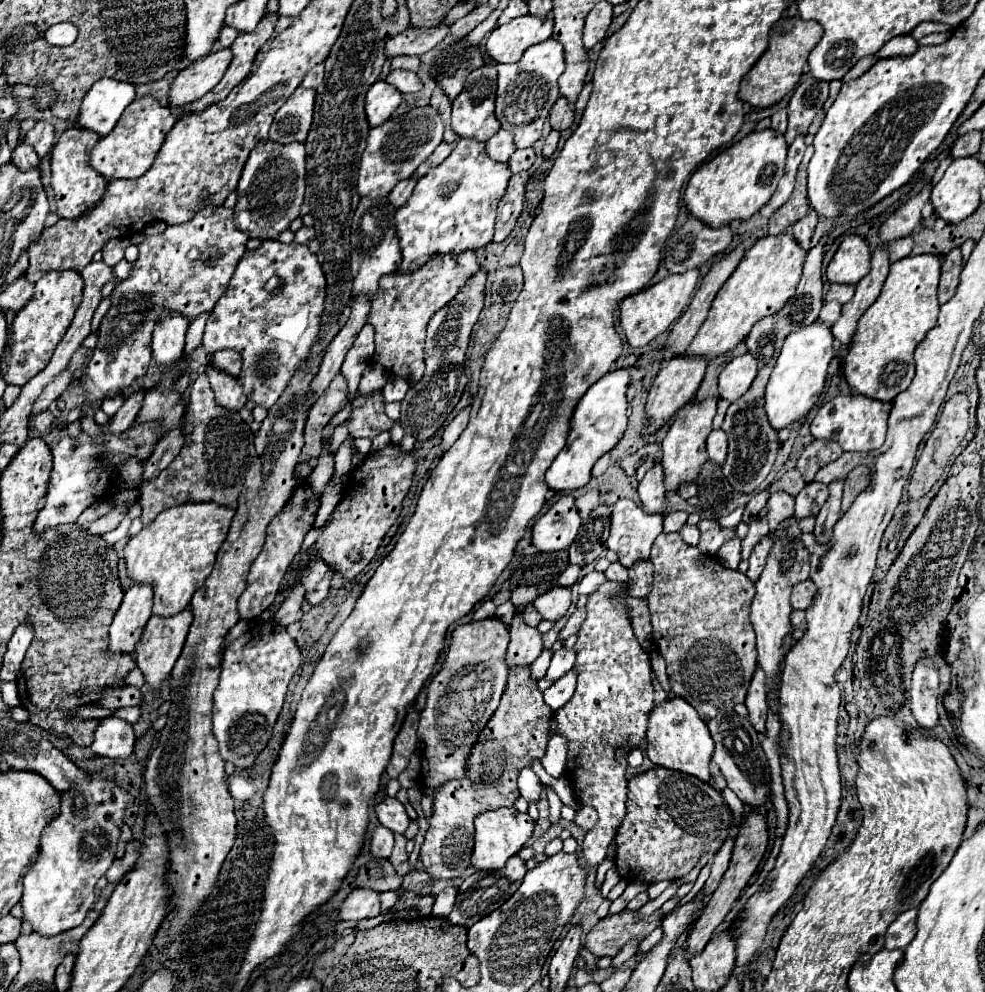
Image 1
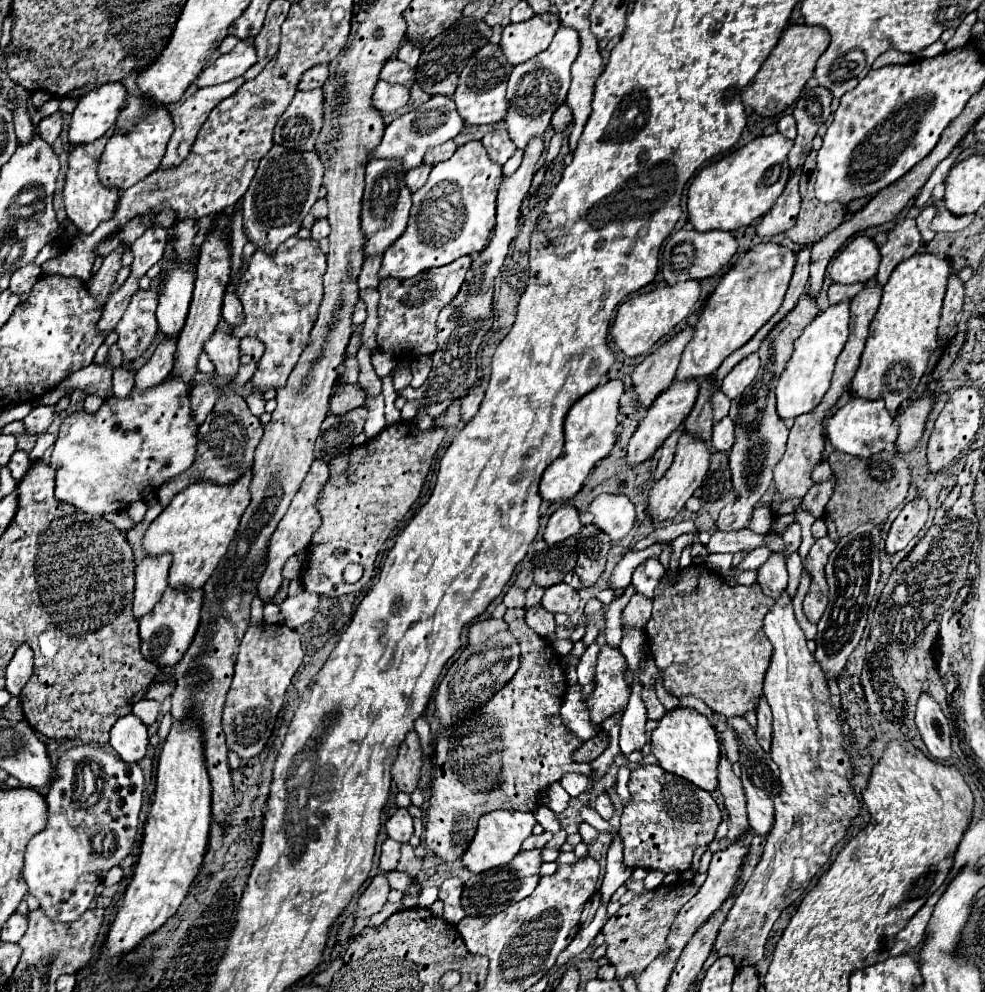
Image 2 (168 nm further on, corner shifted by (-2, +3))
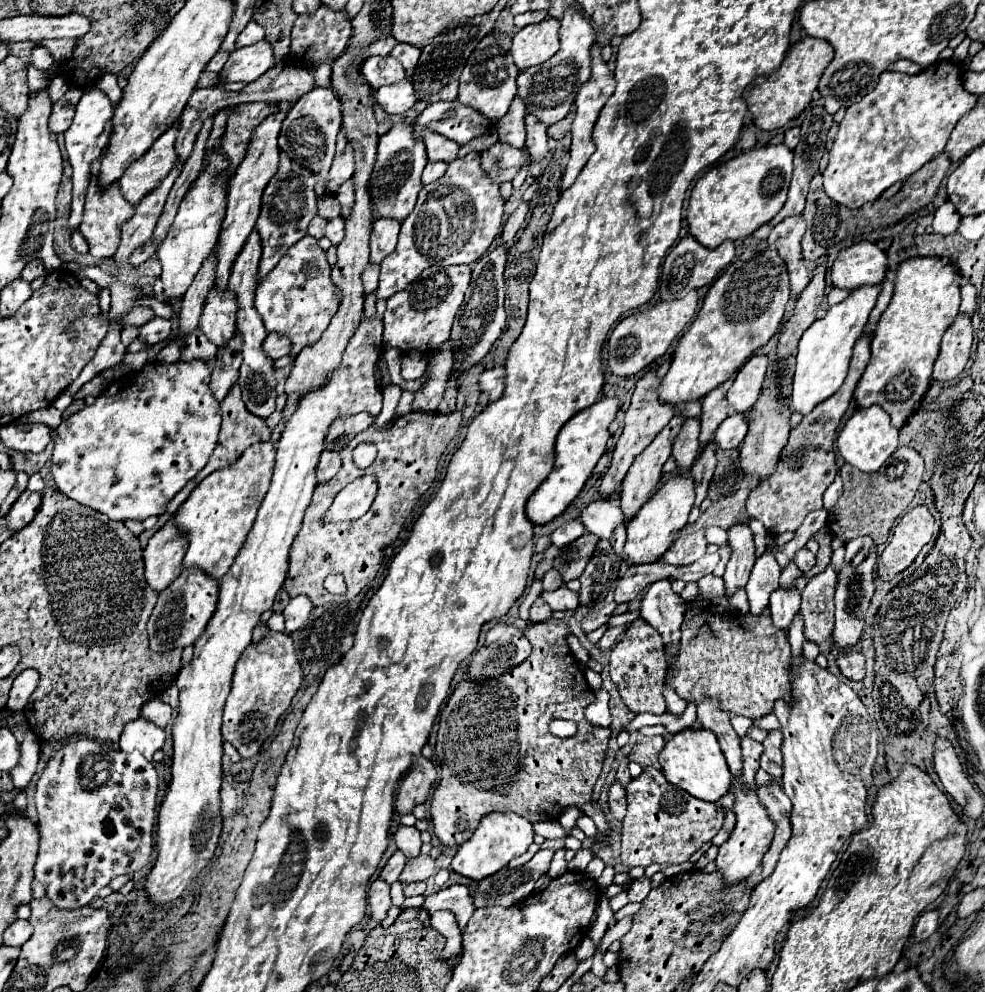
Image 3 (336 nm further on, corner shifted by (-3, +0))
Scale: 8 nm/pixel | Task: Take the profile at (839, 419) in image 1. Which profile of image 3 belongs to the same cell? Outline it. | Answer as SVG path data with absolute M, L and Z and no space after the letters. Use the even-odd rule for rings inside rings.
M869 407L869 409L855 411L853 417L845 423L845 427L839 433L837 447L839 447L841 457L849 465L857 467L859 471L873 473L873 471L879 471L879 467L887 461L887 457L897 449L899 445L897 437L899 437L899 429L891 425L889 415L881 407Z

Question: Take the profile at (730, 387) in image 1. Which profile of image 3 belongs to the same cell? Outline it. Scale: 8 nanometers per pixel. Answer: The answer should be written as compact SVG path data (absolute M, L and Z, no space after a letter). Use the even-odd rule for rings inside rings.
M755 355L751 357L737 373L731 389L727 391L727 399L729 405L737 411L737 413L745 413L749 411L759 393L761 393L761 385L763 385L763 377L767 371L767 357L765 355Z

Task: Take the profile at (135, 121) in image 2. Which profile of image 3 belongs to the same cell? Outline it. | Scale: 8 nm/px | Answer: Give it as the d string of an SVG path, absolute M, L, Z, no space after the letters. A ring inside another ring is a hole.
M175 127L165 131L143 157L139 157L131 167L127 167L127 171L119 179L123 197L131 205L137 205L145 195L159 187L159 183L173 169L177 161L175 137L177 137Z

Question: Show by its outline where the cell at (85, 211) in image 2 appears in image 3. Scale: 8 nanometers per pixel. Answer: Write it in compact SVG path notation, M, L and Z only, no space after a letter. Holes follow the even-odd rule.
M101 157L95 161L95 167L91 167L93 177L91 177L91 187L87 191L85 213L83 213L83 223L81 223L79 231L89 243L89 253L95 259L105 261L105 259L113 259L113 255L117 253L117 247L119 247L119 241L121 241L121 227L123 227L125 221L129 221L133 217L135 207L125 201L125 197L121 195L117 183L113 183L109 189L99 189L99 185L97 185L99 165L101 165Z

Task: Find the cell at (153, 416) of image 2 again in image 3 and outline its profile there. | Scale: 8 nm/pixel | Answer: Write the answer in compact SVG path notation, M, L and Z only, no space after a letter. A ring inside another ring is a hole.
M153 361L153 363L147 363L145 369L139 369L139 371L133 371L133 373L127 373L119 379L115 379L105 387L105 391L97 397L97 401L93 405L87 405L83 407L81 411L73 413L71 417L67 417L55 431L53 435L53 441L55 441L55 447L53 447L53 467L51 467L51 473L55 477L55 483L57 483L57 489L67 495L69 499L81 503L81 505L87 505L103 515L107 515L109 519L115 519L115 521L127 521L127 519L137 519L137 521L143 521L151 515L163 515L165 509L167 509L167 503L185 487L187 481L191 481L209 461L215 445L217 445L217 439L219 439L219 425L221 425L221 409L219 409L219 401L213 397L211 389L209 389L209 381L211 381L211 371L207 367L205 361L191 361L191 363L185 363L185 361L177 361L177 363L161 363L161 361Z

